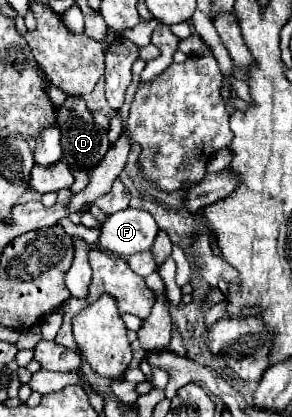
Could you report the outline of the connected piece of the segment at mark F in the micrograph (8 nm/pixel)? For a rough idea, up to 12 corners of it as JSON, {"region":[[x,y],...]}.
{"region":[[147,210],[109,216],[99,242],[115,254],[151,250],[159,228]]}

